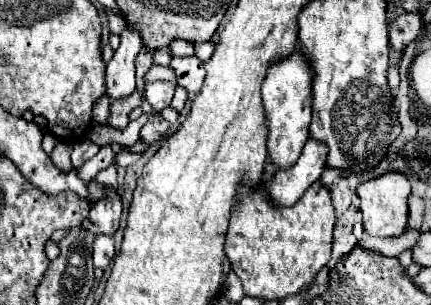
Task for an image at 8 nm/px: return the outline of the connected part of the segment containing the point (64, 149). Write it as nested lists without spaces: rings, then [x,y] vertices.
[[[58,140],[56,142],[56,148],[52,150],[50,158],[52,163],[63,172],[69,172],[73,166],[71,162],[72,154],[72,142],[64,142],[64,140]]]

